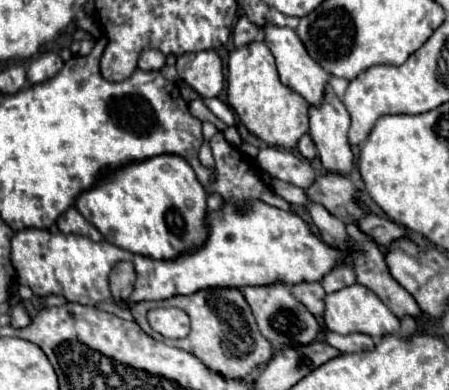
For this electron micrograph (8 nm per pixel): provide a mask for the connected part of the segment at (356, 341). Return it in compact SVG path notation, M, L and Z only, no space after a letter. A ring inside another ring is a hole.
M327 332L327 344L331 344L333 348L341 350L341 352L365 352L365 350L373 350L375 342L371 336L367 334L335 334L335 332Z

